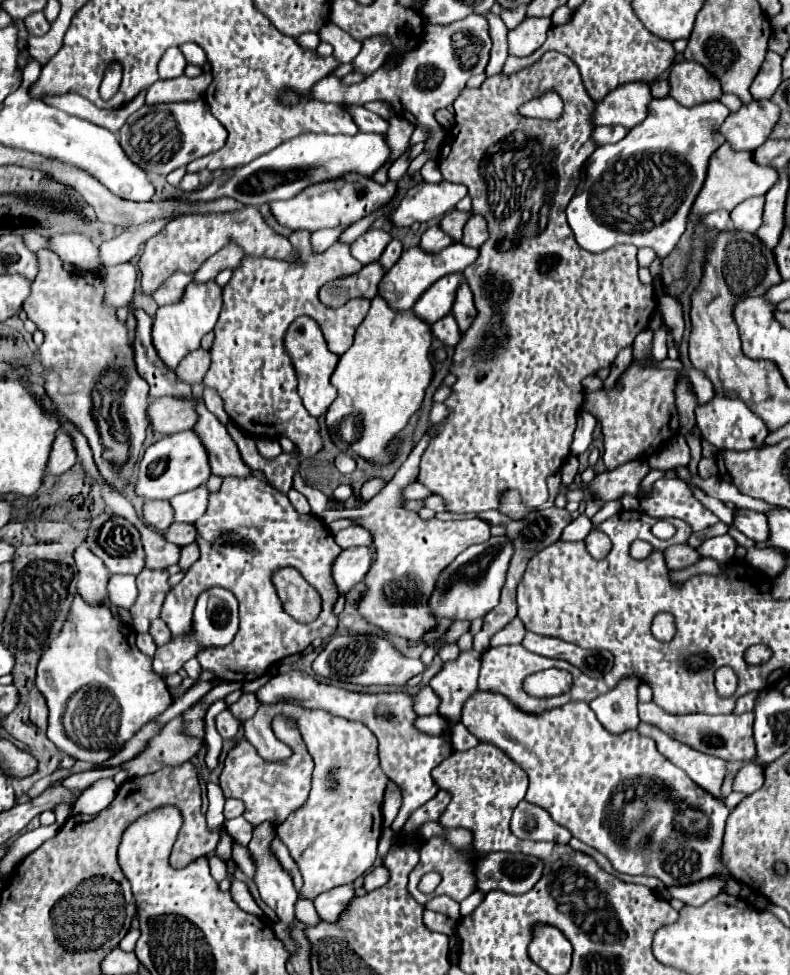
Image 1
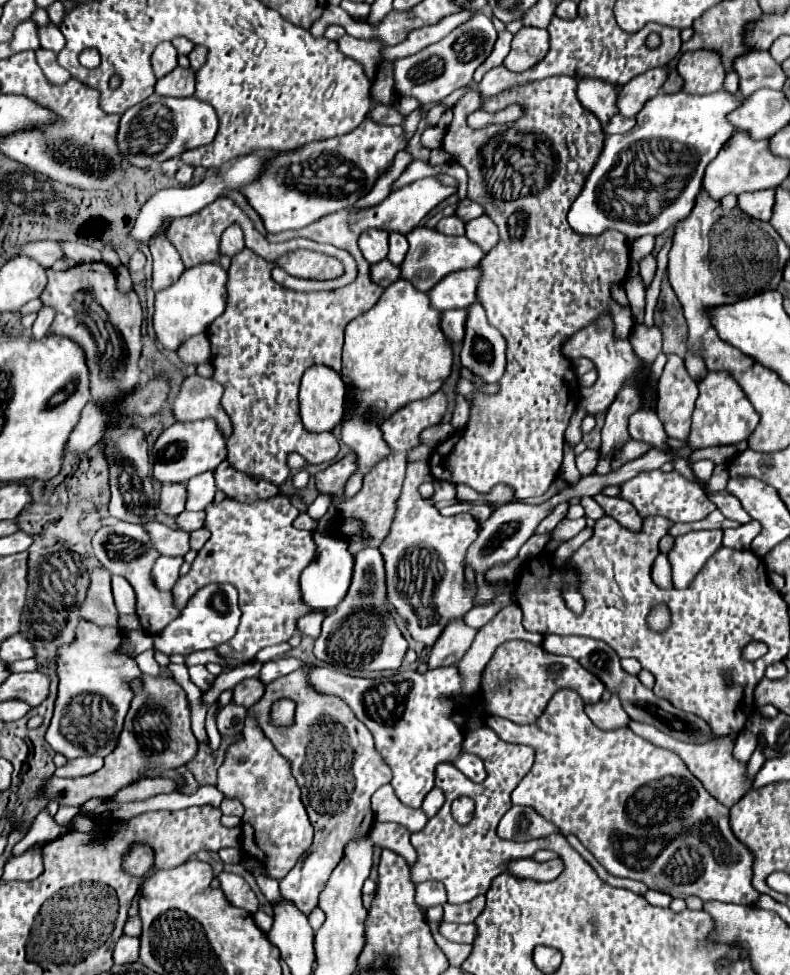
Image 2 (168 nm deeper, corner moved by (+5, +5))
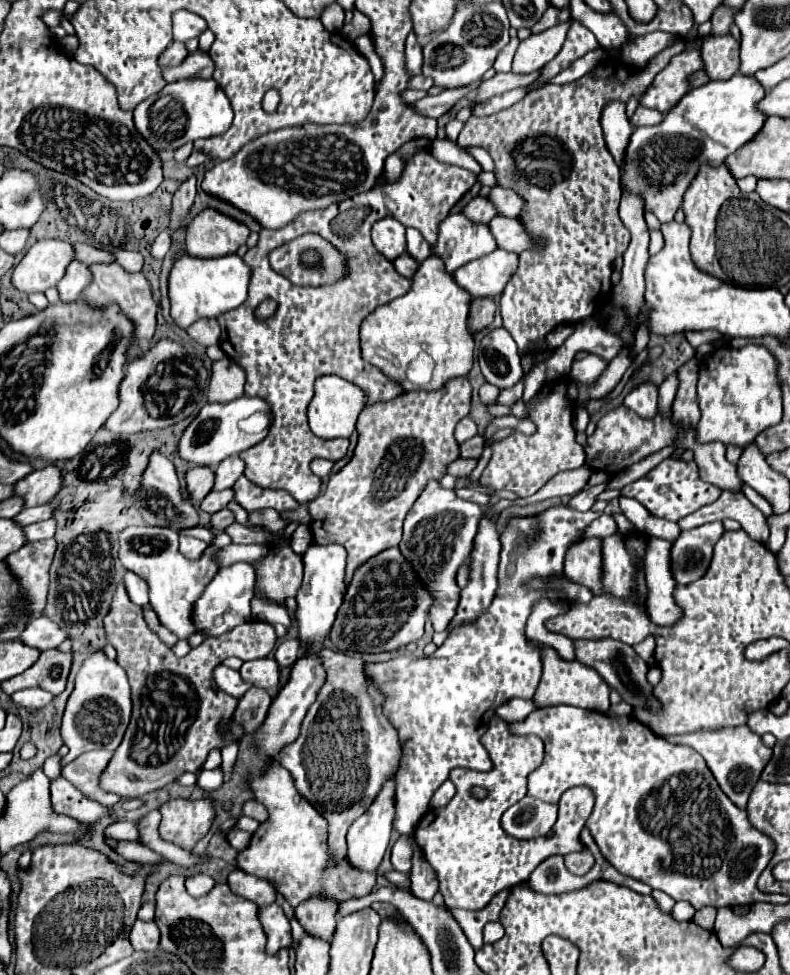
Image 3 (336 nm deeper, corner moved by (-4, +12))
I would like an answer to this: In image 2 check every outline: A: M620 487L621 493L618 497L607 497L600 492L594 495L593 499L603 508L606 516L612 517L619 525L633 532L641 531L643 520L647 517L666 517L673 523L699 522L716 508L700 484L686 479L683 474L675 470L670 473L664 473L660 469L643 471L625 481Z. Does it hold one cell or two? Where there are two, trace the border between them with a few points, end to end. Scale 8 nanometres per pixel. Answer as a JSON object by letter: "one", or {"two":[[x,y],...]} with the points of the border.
{"A":{"two":[[618,497],[626,500],[644,517]]}}

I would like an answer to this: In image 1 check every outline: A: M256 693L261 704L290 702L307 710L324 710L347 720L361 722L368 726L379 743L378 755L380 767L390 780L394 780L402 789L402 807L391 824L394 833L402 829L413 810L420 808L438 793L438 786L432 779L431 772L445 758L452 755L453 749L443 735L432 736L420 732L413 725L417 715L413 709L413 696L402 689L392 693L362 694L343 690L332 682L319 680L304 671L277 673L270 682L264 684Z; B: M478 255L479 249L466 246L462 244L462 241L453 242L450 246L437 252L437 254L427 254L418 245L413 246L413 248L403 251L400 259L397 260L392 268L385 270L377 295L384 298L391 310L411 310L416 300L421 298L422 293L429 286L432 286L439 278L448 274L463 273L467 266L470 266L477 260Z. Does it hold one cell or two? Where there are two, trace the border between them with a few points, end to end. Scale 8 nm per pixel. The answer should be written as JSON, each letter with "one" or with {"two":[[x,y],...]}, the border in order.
{"A":"one","B":"one"}

